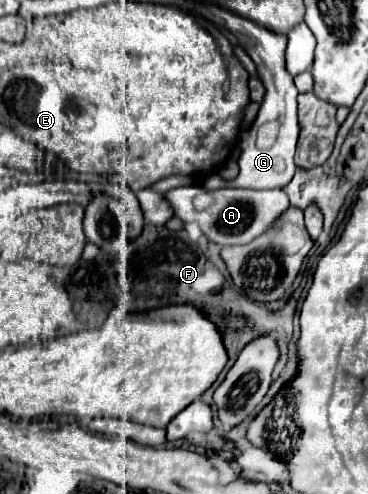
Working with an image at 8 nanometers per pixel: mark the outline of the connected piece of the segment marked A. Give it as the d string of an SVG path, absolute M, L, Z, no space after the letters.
M201 185L179 187L165 195L179 219L183 223L197 223L209 241L219 245L245 245L257 235L263 235L273 227L273 223L289 209L289 199L281 189L269 191L249 191L249 189L217 189L207 191Z

